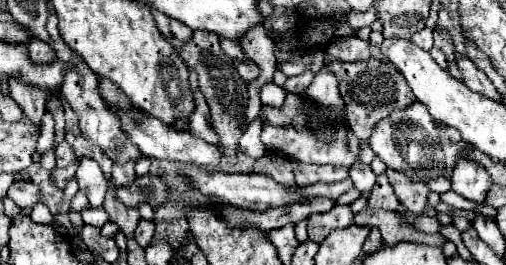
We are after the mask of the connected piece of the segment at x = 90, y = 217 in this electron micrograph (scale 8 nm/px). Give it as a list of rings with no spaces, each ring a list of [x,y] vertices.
[[[85,208],[85,210],[81,212],[81,216],[83,216],[85,224],[97,226],[97,228],[105,226],[107,222],[111,222],[111,220],[109,220],[109,214],[107,214],[103,208]]]

